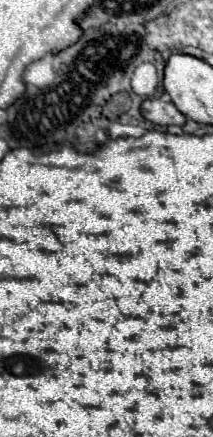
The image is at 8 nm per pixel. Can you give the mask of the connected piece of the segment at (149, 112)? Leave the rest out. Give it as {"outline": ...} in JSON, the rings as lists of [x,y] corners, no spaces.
{"outline":[[[146,98],[142,102],[140,112],[146,120],[160,124],[160,126],[168,126],[168,124],[182,126],[186,122],[186,116],[172,102],[164,102],[160,98]]]}

